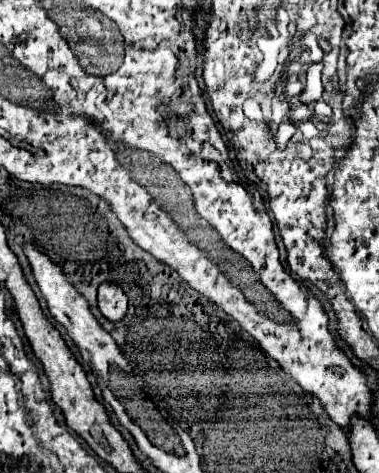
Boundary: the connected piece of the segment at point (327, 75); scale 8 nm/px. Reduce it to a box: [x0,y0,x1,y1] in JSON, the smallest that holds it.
[322,47,339,82]

